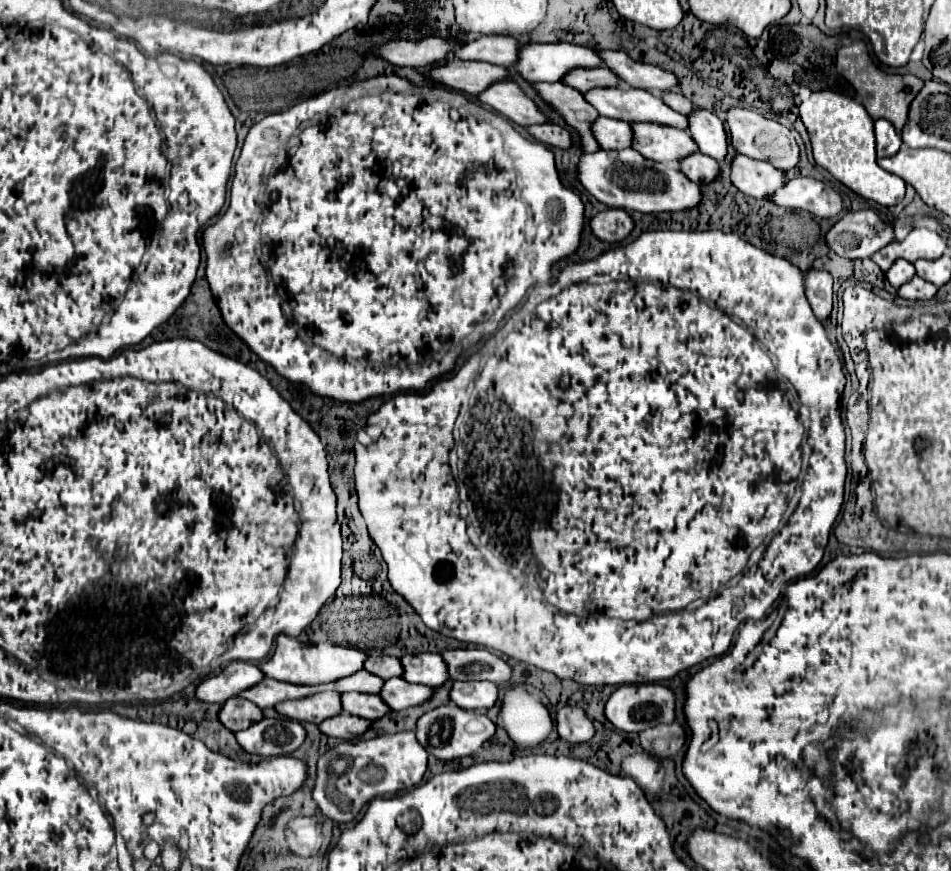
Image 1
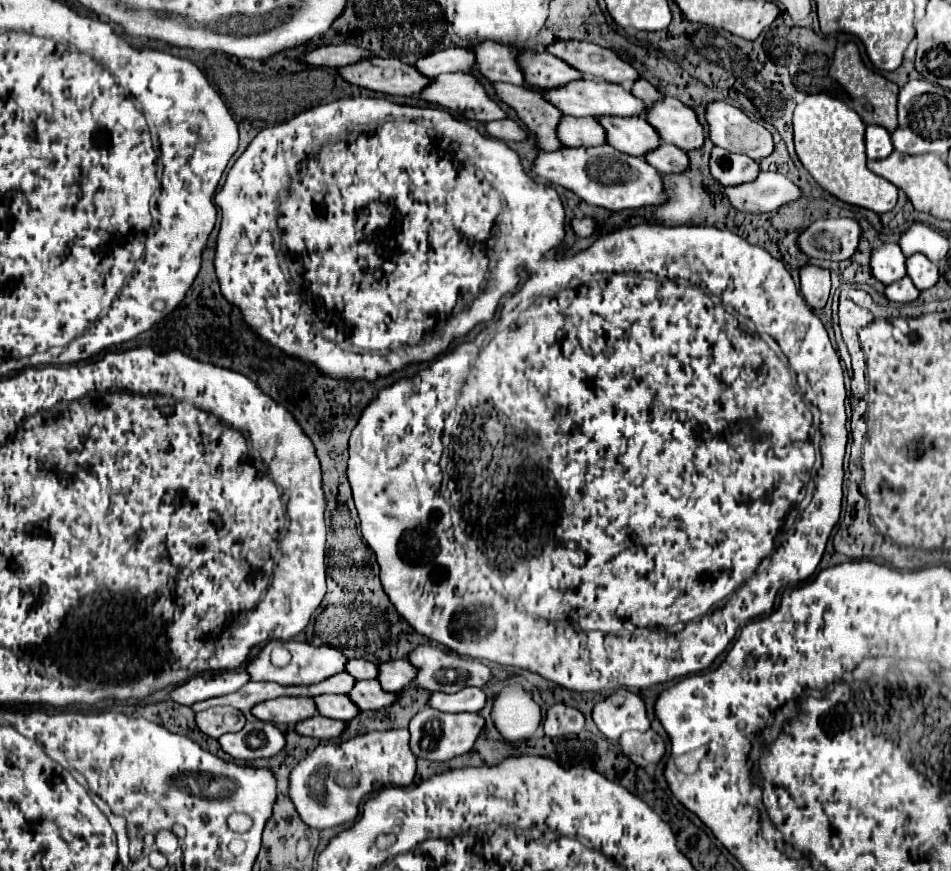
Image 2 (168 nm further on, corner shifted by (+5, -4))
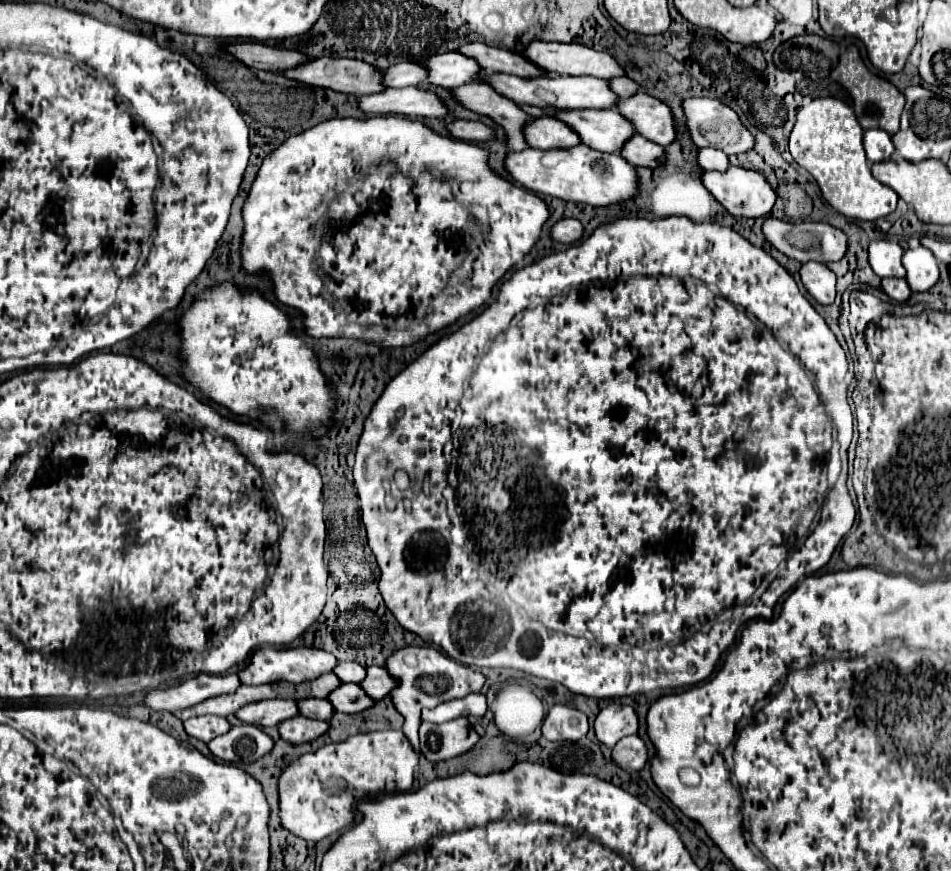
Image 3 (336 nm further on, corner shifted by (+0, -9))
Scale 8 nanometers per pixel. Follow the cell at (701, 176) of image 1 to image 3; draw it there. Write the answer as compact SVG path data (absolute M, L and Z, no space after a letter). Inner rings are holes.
M633 135L631 139L627 139L621 147L621 157L635 165L635 167L657 167L657 163L663 163L663 147L655 145L653 141L641 137L641 135Z

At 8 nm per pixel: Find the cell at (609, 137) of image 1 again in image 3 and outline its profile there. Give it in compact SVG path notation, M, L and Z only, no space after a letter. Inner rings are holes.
M531 119L523 127L523 135L529 147L535 149L553 149L553 147L573 147L579 143L577 133L569 131L565 123L557 123L557 119Z

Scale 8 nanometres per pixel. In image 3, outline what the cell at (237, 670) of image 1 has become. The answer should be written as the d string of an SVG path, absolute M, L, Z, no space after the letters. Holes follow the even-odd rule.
M235 673L225 675L195 675L177 685L167 685L161 689L151 689L145 693L143 705L153 711L177 711L193 707L209 697L223 693L233 693L241 681Z

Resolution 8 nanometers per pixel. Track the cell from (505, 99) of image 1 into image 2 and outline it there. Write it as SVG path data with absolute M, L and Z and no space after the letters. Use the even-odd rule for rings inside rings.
M470 72L442 74L424 92L420 92L420 98L460 112L468 120L492 122L508 118L500 104L488 96L480 78Z

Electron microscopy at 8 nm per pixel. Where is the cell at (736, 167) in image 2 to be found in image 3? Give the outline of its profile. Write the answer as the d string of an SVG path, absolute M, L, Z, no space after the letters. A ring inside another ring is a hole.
M705 147L697 151L697 165L703 169L717 169L717 171L725 171L725 167L729 167L729 159L723 151Z

